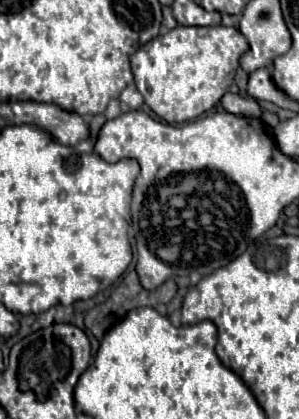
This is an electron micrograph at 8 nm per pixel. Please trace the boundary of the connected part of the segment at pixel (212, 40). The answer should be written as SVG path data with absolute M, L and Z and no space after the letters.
M222 24L220 26L206 26L206 28L202 28L202 26L176 26L168 34L156 36L146 46L142 46L130 58L130 62L132 62L132 74L134 74L136 88L144 96L146 106L152 112L156 112L162 120L166 120L170 124L180 124L180 122L194 120L200 114L208 112L226 94L226 90L230 88L230 84L236 76L240 56L246 50L248 50L248 42L240 34L240 30L236 30L236 28L228 28Z

